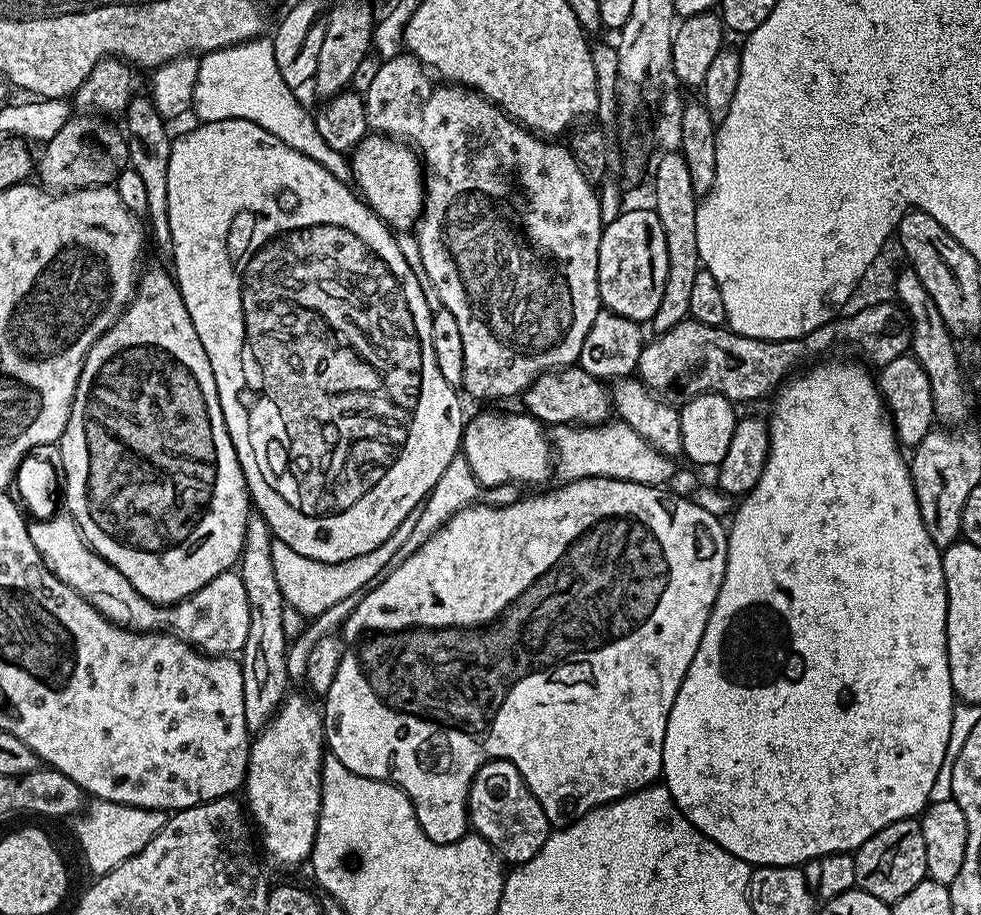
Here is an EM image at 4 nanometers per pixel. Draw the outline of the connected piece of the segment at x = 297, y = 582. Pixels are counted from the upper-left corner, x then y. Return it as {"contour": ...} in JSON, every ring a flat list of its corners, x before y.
{"contour":[[418,511,406,514,406,518,398,522,398,530,394,530,394,534,390,534,390,538,382,542,382,546,370,550,370,554,355,556,337,564,327,564,318,562,314,558,306,558,298,554,298,550,286,546,286,542,273,539,274,578,278,578,278,590,282,590,285,605,296,612,301,612,306,618,312,618,338,607,343,600,351,601,357,594,363,593,377,577,387,573,393,567,394,561,400,556,403,544,408,541,412,533,414,522,418,522]]}

